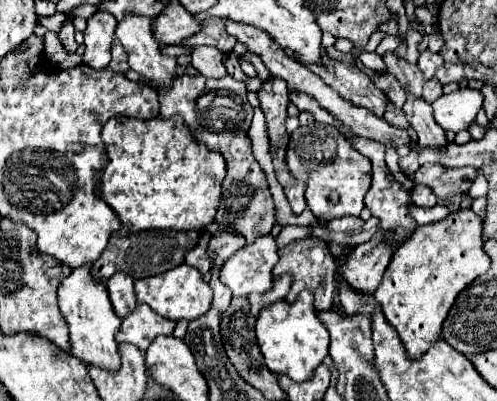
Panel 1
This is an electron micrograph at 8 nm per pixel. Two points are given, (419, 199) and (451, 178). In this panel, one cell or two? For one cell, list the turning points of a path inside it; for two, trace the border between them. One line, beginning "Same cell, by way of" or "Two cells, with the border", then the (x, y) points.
Two cells, with the border (414, 185), (428, 185), (429, 187), (431, 187), (433, 193), (435, 193), (435, 195), (438, 197), (438, 200), (440, 201)

